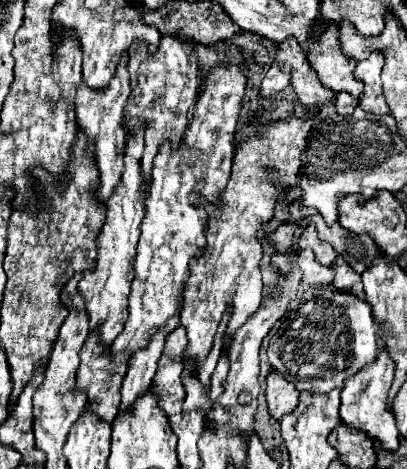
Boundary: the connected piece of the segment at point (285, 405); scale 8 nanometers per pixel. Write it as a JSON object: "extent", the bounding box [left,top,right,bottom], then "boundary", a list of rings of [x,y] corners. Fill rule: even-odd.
{"extent":[266,370,300,420],"boundary":[[[272,370],[266,376],[266,402],[272,418],[280,420],[284,414],[292,412],[298,404],[298,396],[300,392],[294,388],[292,382],[284,380],[280,372]]]}

